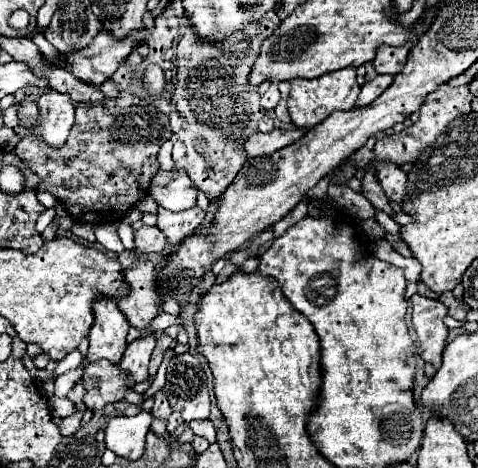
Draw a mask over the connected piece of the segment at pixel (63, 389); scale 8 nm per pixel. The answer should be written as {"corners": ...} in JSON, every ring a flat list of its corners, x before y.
{"corners":[[79,365,75,371,69,371,69,373,61,375,61,377,56,377,54,396,59,398,66,397,75,385,75,381,77,381,81,375,83,375,83,365]]}

